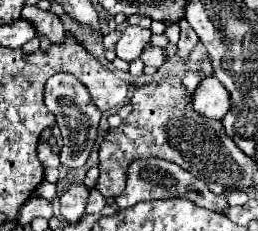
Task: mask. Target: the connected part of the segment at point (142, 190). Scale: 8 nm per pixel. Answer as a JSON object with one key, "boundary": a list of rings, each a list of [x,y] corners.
{"boundary":[[[157,157],[137,159],[137,161],[133,161],[129,165],[129,169],[127,169],[127,187],[125,187],[125,191],[119,197],[115,197],[115,203],[121,209],[127,209],[127,207],[133,207],[139,201],[167,199],[167,197],[183,197],[183,199],[193,201],[199,207],[205,207],[205,209],[211,209],[211,211],[219,211],[219,213],[227,213],[229,211],[229,205],[227,205],[223,195],[213,195],[207,189],[207,185],[203,181],[195,179],[189,171],[181,169],[179,165],[175,165],[171,161],[163,161],[163,159],[157,159]]]}

